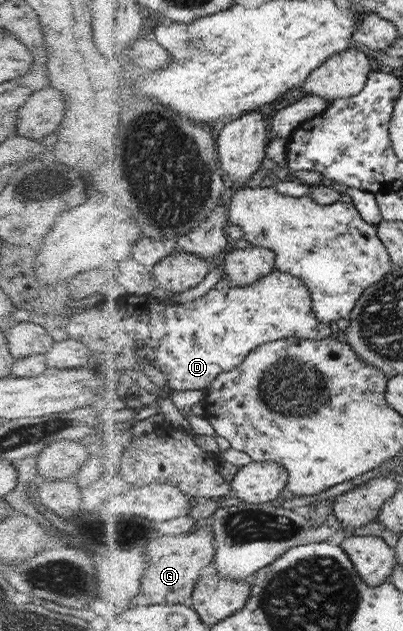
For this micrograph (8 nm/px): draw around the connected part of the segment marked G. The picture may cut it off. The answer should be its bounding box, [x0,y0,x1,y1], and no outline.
[144,530,217,604]

